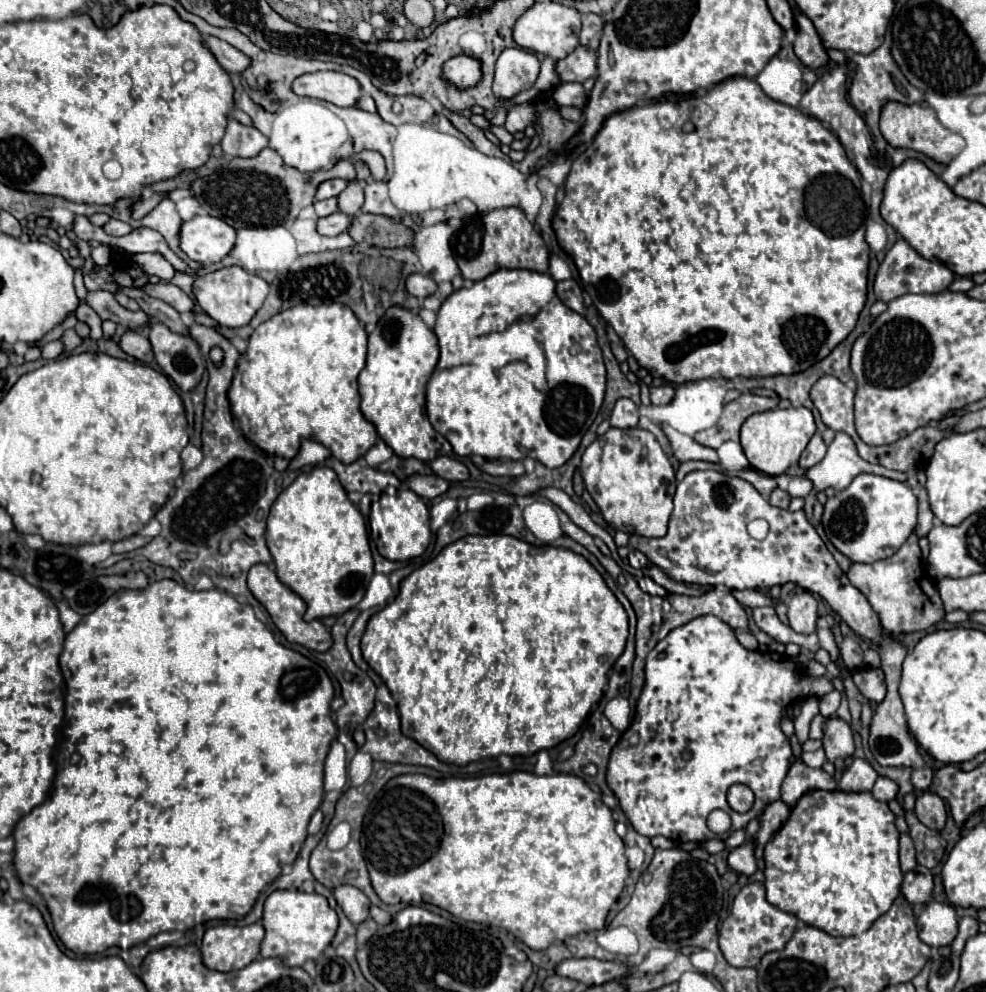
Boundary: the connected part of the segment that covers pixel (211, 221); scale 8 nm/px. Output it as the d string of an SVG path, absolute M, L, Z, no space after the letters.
M209 214L181 224L181 250L197 262L219 262L235 246L235 228Z

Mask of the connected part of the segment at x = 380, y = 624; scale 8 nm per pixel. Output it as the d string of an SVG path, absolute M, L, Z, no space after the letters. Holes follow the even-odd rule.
M493 534L493 536L465 536L443 548L443 552L435 560L411 572L401 582L401 590L397 598L391 604L387 604L381 612L371 616L367 630L361 638L361 652L365 662L383 678L391 696L395 698L401 716L403 734L425 746L441 762L463 766L479 758L491 758L501 754L507 756L535 754L539 750L555 748L563 740L571 738L579 730L587 714L591 712L593 704L601 700L607 684L607 672L615 664L615 660L623 654L625 640L627 640L627 614L623 606L619 604L615 594L607 588L601 574L581 554L555 546L535 548L519 538ZM603 654L607 654L607 658L601 662L599 658Z

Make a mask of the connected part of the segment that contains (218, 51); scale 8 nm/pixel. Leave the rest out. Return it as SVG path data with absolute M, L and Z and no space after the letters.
M205 36L203 44L209 48L209 52L217 58L217 62L227 70L227 72L243 72L249 66L249 58L235 50L231 44L215 38L215 36Z

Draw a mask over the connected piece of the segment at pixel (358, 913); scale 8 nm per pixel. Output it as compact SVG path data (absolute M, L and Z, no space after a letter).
M343 884L343 886L335 888L333 896L335 896L337 904L341 906L341 910L345 912L345 916L347 916L353 924L361 924L365 918L369 918L369 906L371 906L371 902L369 902L369 898L367 898L361 890L357 890L355 886Z

